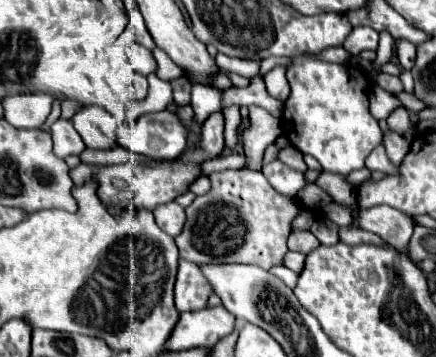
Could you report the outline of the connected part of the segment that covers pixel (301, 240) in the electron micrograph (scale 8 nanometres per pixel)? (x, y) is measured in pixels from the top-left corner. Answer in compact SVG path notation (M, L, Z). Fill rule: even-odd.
M304 230L304 232L292 232L288 238L288 250L292 252L302 252L308 254L310 250L314 250L320 242L312 236L312 232Z

